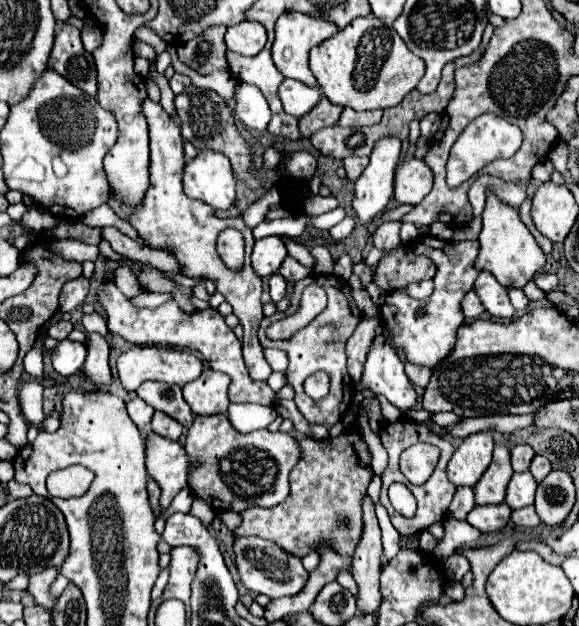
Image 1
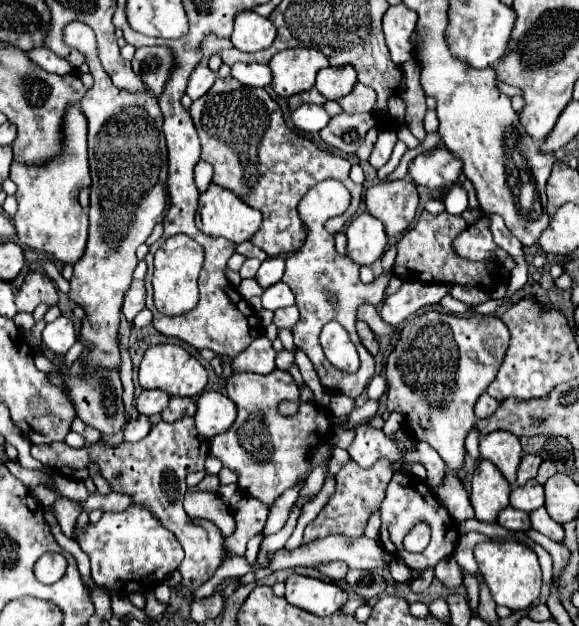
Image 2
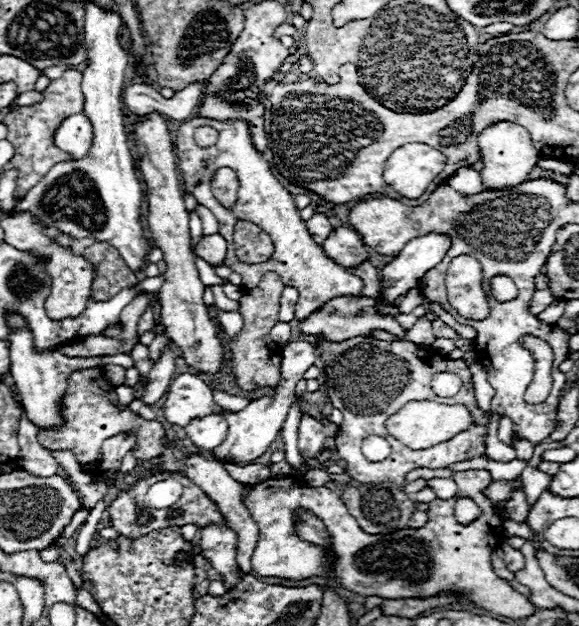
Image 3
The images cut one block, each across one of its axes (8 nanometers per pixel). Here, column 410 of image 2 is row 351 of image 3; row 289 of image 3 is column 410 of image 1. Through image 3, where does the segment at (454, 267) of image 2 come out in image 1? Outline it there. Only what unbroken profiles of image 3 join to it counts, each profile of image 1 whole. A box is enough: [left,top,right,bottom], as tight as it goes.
[374,246,436,292]

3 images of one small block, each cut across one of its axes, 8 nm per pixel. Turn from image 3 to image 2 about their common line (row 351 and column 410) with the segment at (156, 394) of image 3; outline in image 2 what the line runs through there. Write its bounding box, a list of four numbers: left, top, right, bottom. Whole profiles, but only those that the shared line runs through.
[408,148,462,192]

